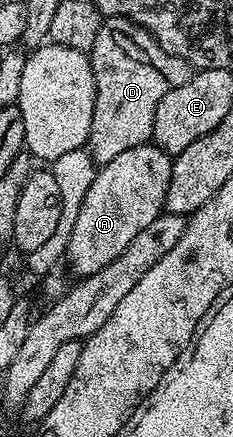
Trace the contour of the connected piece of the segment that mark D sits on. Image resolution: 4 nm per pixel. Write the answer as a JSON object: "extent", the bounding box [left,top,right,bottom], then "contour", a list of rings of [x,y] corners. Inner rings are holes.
{"extent":[86,16,194,165],"contour":[[[120,16],[101,19],[98,38],[94,38],[94,46],[90,50],[90,59],[96,83],[96,101],[86,151],[97,165],[102,165],[110,162],[110,158],[118,158],[118,154],[152,140],[154,114],[158,110],[158,102],[162,102],[162,98],[166,98],[170,90],[190,82],[194,69],[180,56],[167,53],[141,25]]]}

